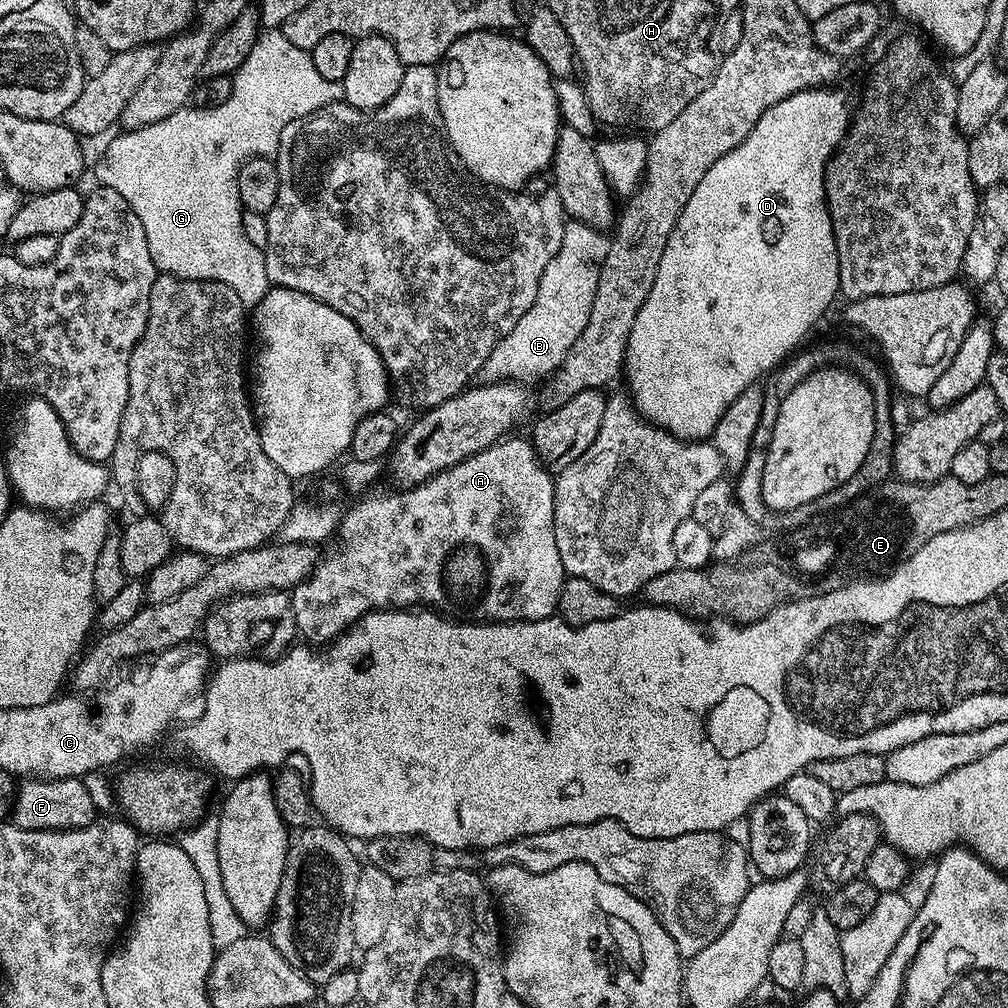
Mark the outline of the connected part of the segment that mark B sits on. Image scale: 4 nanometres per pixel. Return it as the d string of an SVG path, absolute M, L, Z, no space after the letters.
M569 219L565 223L562 246L558 246L558 254L550 258L546 270L542 270L534 306L518 318L514 330L503 336L494 350L490 350L490 358L486 358L483 371L489 381L543 381L559 369L570 346L578 342L578 334L582 334L590 322L600 268L604 265L609 243L609 237L601 229L586 226L581 220Z

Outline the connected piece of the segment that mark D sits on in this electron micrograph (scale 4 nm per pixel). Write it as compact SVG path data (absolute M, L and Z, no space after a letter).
M827 87L803 88L798 94L790 94L790 98L786 98L782 102L770 106L770 110L766 110L766 114L762 114L762 118L758 118L754 130L750 130L750 134L746 134L746 138L743 142L738 146L734 146L734 150L730 150L730 154L722 154L722 158L718 158L718 162L714 162L714 166L710 166L710 170L706 170L706 175L703 176L702 182L698 182L698 186L694 186L694 194L690 194L690 202L686 202L682 214L678 218L678 222L670 234L670 242L666 242L666 250L662 250L662 262L658 262L658 274L654 278L654 286L650 290L650 294L646 294L646 302L642 302L642 310L638 310L638 318L634 318L634 326L630 330L630 342L626 346L622 376L623 379L628 379L626 388L632 397L633 404L636 406L636 411L639 412L649 424L654 424L657 428L664 428L671 436L676 436L680 440L690 440L693 442L707 441L712 435L714 426L718 426L718 418L722 418L726 406L730 406L730 402L734 402L734 398L738 398L738 394L742 394L742 390L746 390L752 384L757 383L757 381L761 379L759 376L763 376L763 378L767 377L773 369L783 365L785 361L789 359L790 353L801 347L800 339L802 339L803 336L823 318L824 311L832 304L832 299L837 299L840 291L838 250L836 249L836 243L834 242L834 230L832 229L832 223L830 222L828 204L824 200L824 171L828 165L829 158L833 156L836 153L836 149L844 143L844 138L848 134L850 107L848 108L848 96L846 93L828 91L832 90L829 90Z

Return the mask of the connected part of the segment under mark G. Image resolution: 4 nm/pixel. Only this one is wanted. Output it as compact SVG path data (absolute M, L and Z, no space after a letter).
M280 30L261 31L260 35L256 37L250 54L246 54L246 62L242 62L242 66L237 72L232 73L231 78L230 98L226 98L226 102L222 102L218 106L213 108L185 106L177 110L176 113L170 114L164 121L143 125L132 131L121 131L119 133L121 136L114 137L104 148L104 153L101 154L100 161L96 164L95 183L110 190L118 190L118 194L122 194L122 198L126 198L126 202L130 202L130 210L134 210L134 214L138 214L138 222L142 222L142 230L146 230L146 246L150 250L150 258L154 262L157 273L177 276L180 280L222 282L226 286L230 286L230 290L234 290L234 294L238 294L238 298L245 306L254 306L258 302L262 302L270 285L266 278L266 262L262 249L253 246L246 238L246 234L242 234L244 209L240 206L240 195L238 194L238 170L246 161L255 156L275 157L278 142L282 138L282 130L286 130L286 126L290 126L290 122L294 122L322 106L343 101L344 85L339 80L322 78L322 74L318 74L318 70L314 66L311 51L307 48L294 46L294 42L290 42L290 38L286 38L283 31Z

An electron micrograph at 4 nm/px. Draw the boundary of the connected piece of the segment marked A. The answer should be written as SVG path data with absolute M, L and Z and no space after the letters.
M505 438L491 444L486 450L458 462L445 472L431 476L426 482L417 484L415 488L384 492L381 496L365 495L352 509L343 513L338 537L340 536L340 552L332 552L317 563L316 571L308 579L291 589L292 617L296 623L297 633L305 636L312 646L324 646L347 632L357 624L367 612L378 612L381 608L407 608L409 610L435 610L441 614L465 612L465 617L476 622L507 622L510 620L547 620L557 615L558 594L562 594L562 586L566 573L562 566L562 558L558 554L558 542L554 542L554 494L556 481L553 473L536 459L536 452L527 439L512 440Z

